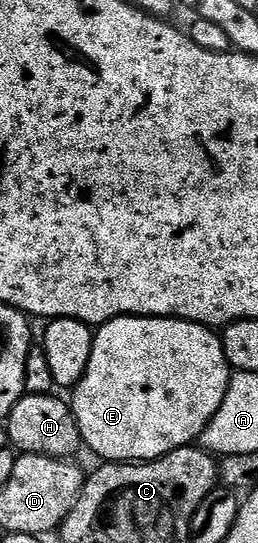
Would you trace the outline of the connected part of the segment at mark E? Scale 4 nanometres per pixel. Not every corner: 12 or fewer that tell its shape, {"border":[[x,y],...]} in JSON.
{"border":[[110,319],[69,406],[100,460],[190,447],[233,368],[184,319]]}

